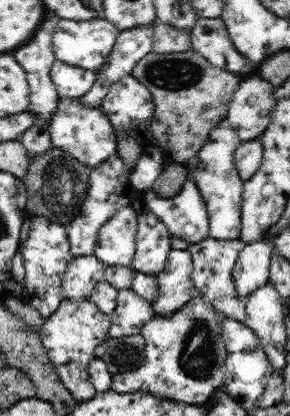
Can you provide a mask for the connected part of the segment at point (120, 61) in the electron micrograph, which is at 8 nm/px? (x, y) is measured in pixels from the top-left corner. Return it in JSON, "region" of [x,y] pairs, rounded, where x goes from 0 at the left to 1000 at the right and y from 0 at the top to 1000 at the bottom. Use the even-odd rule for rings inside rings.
{"region":[[[524,58],[414,75],[369,151],[331,173],[331,197],[272,238],[297,255],[348,260],[379,207],[448,180],[448,168],[476,154],[476,144],[524,125],[528,94]]]}

